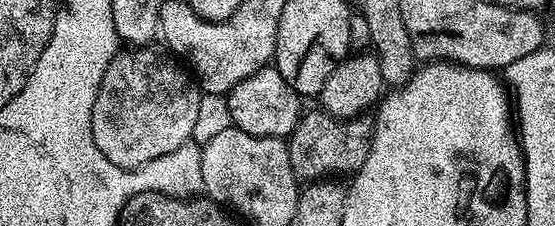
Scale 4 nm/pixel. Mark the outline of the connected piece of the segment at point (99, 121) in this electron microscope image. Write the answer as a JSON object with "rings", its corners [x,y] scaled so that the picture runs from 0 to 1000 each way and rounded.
{"rings":[[[241,208],[202,257],[166,473],[171,642],[200,730],[218,748],[249,748],[344,619],[359,504],[362,389],[305,230],[277,212]]]}

